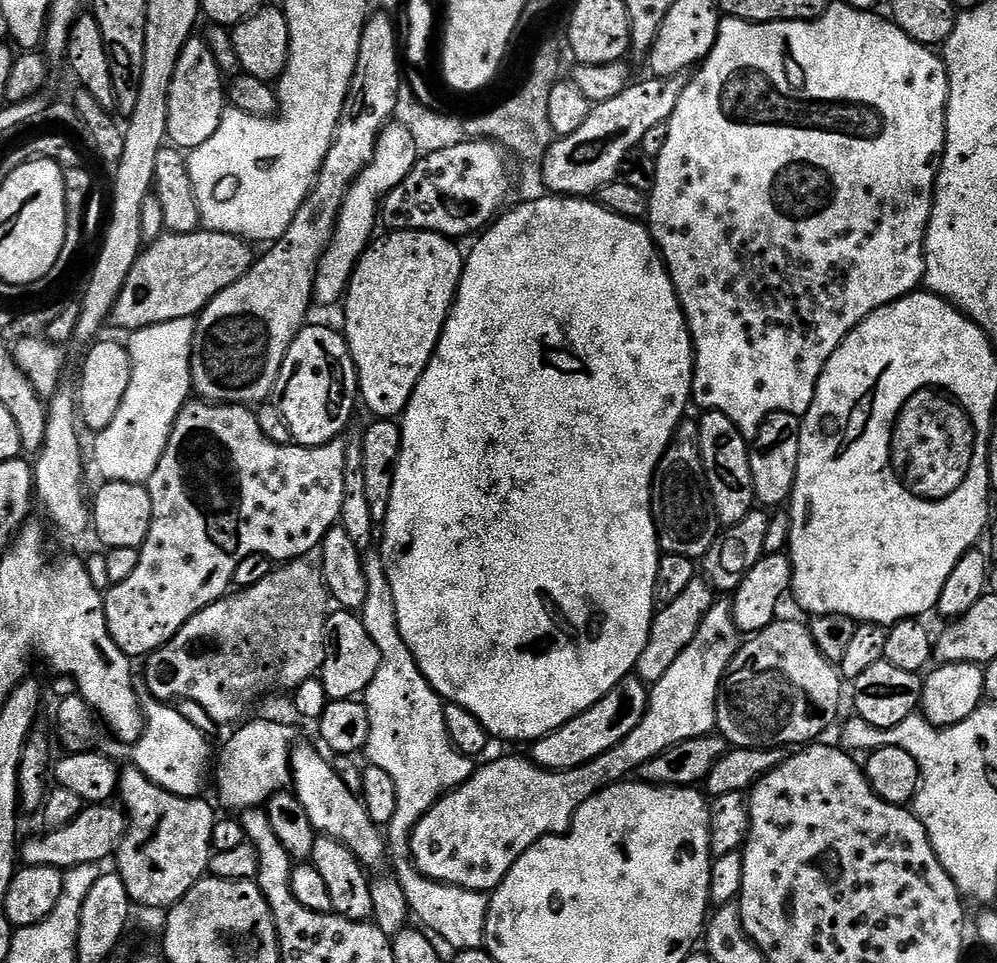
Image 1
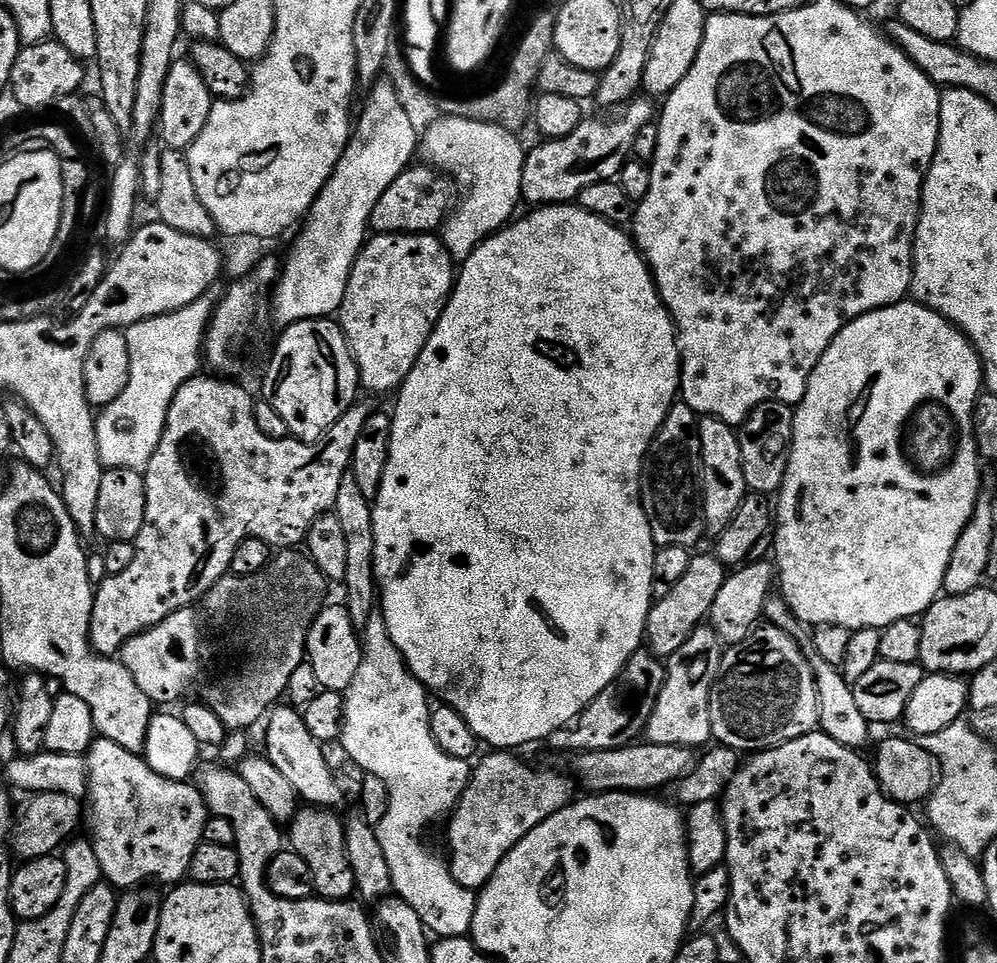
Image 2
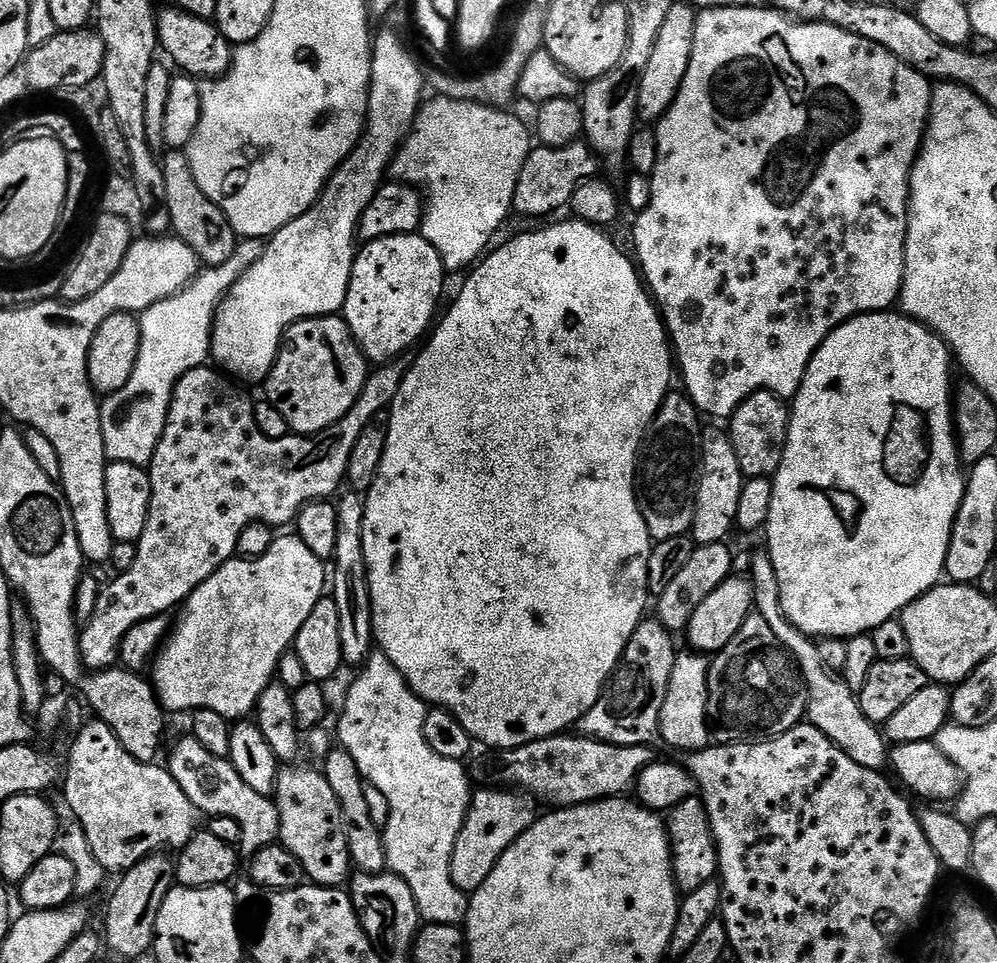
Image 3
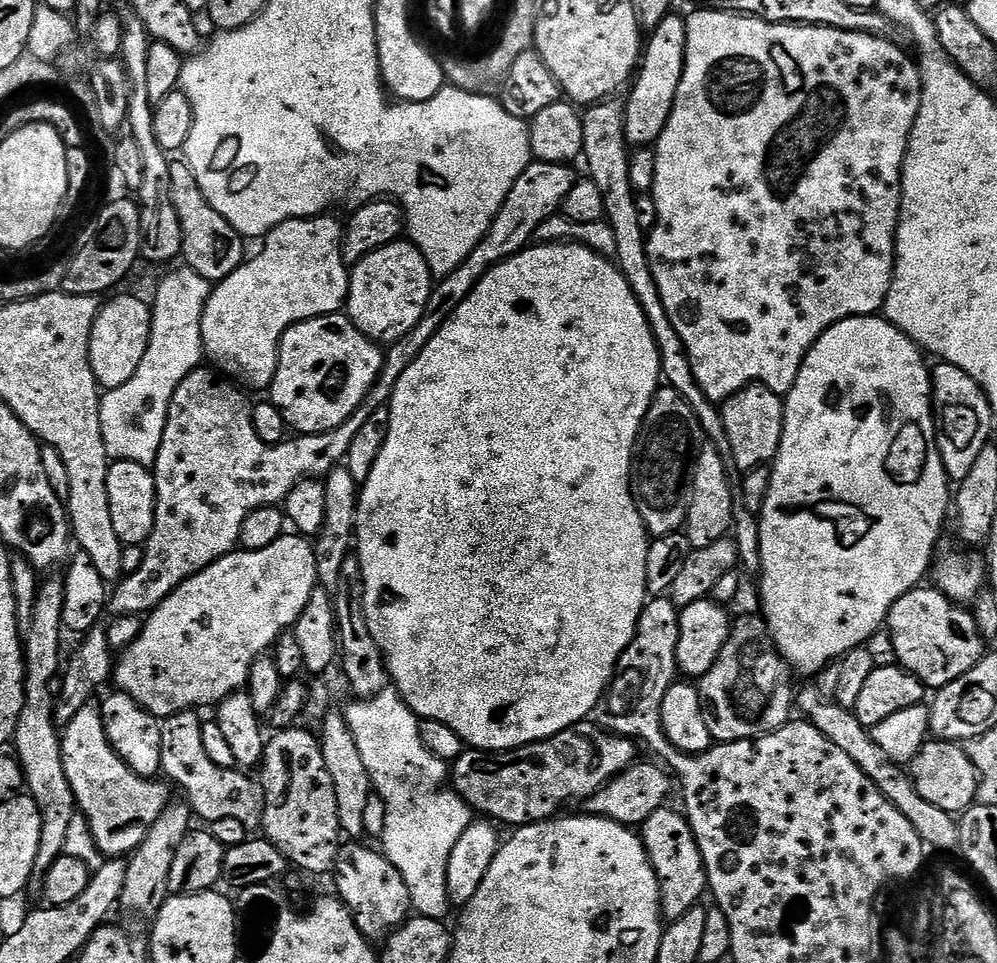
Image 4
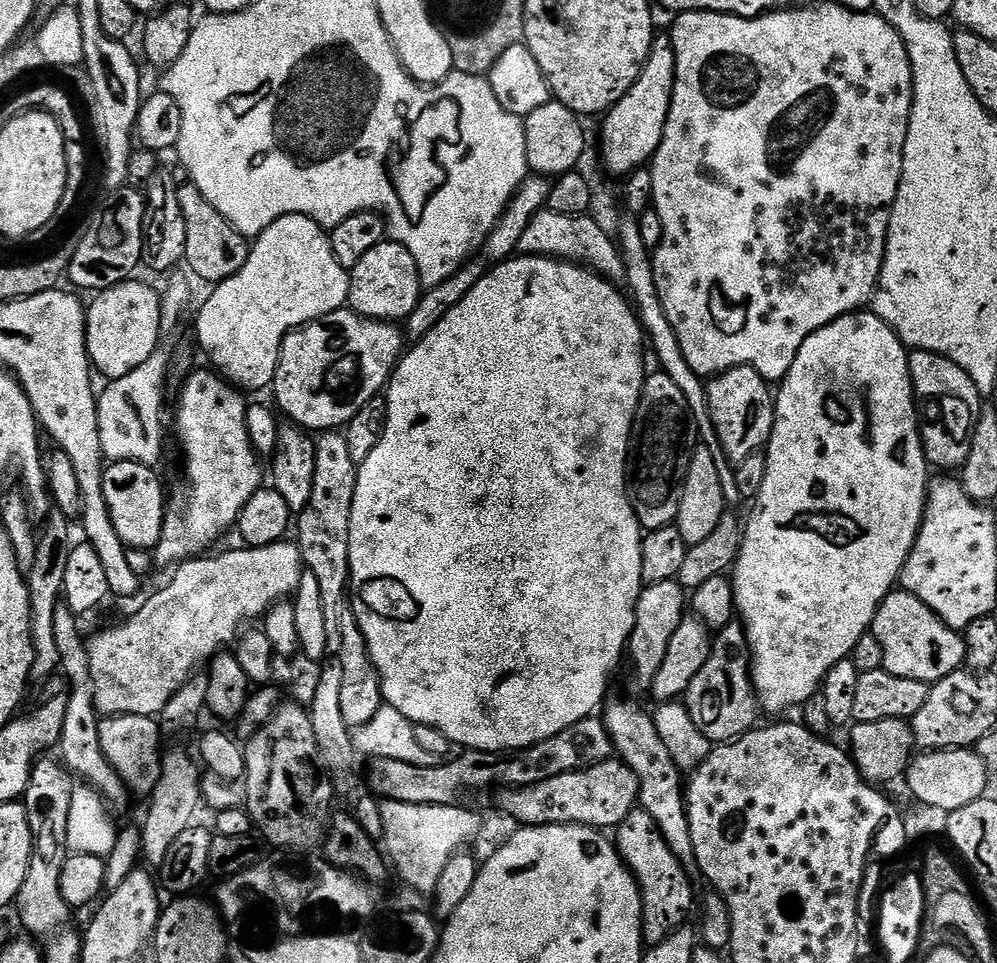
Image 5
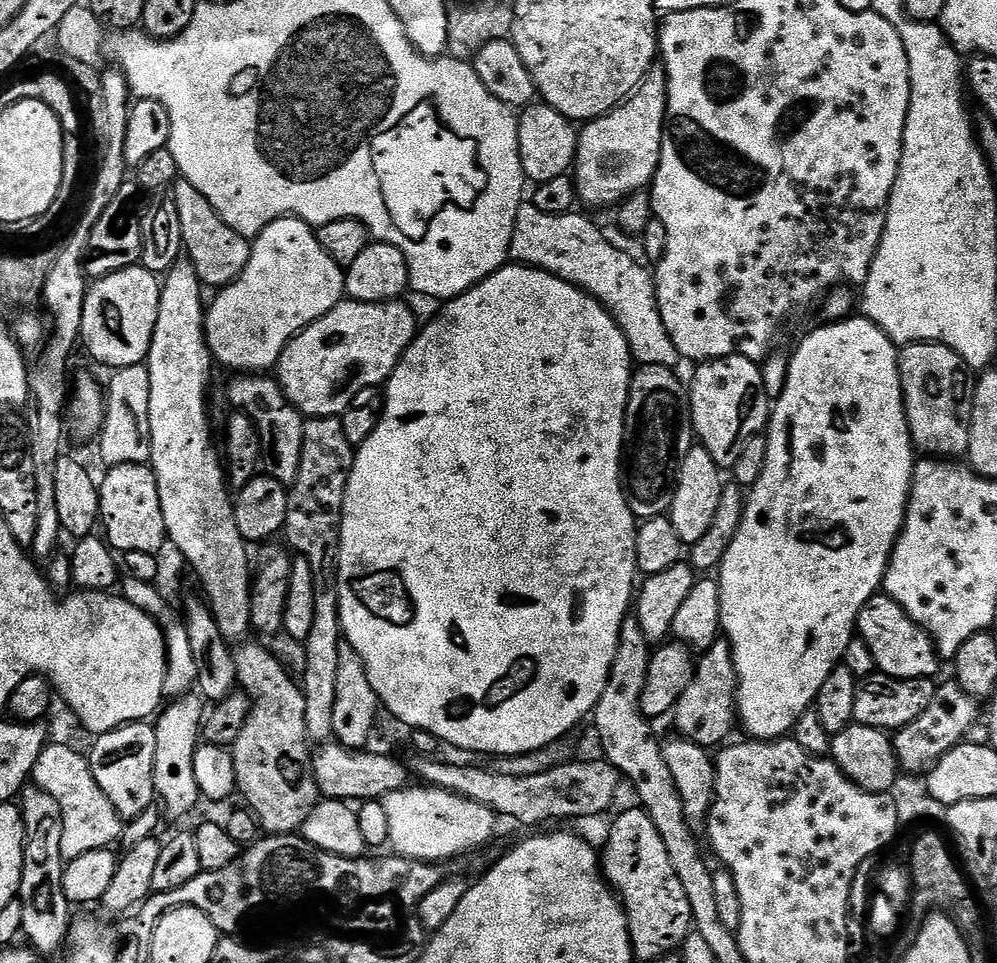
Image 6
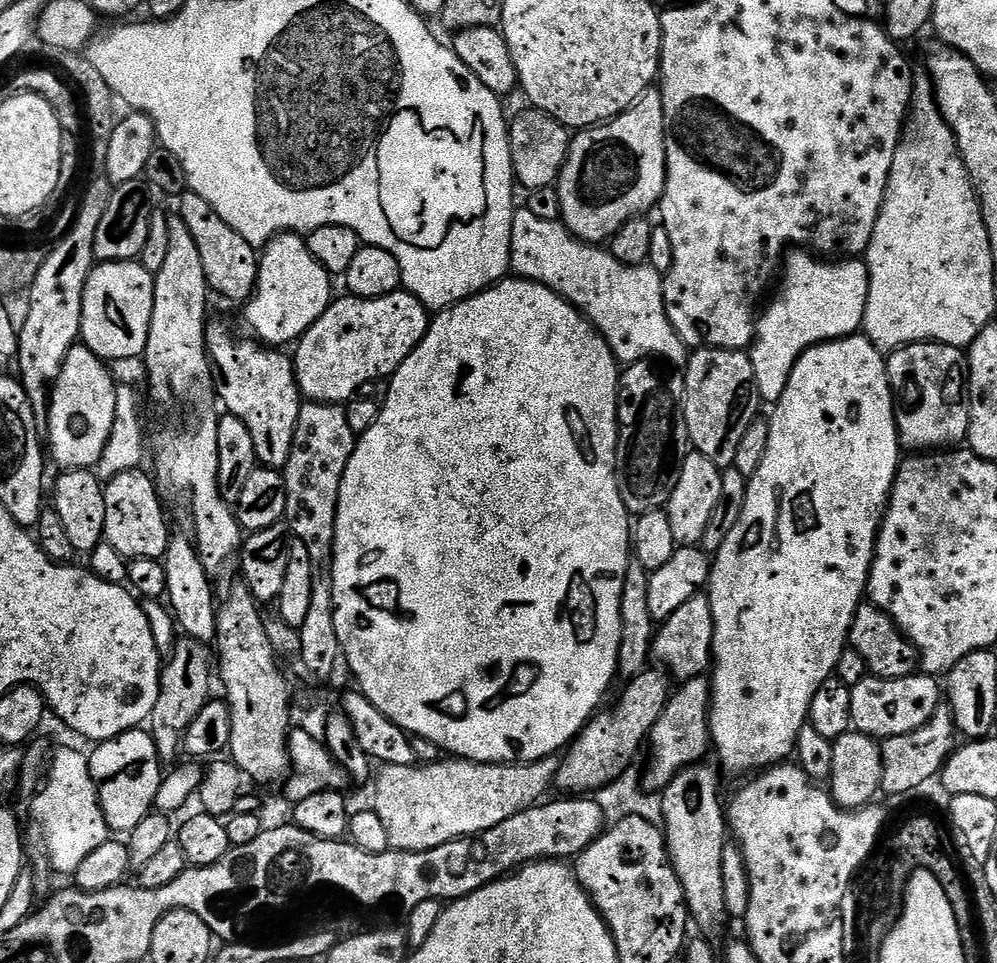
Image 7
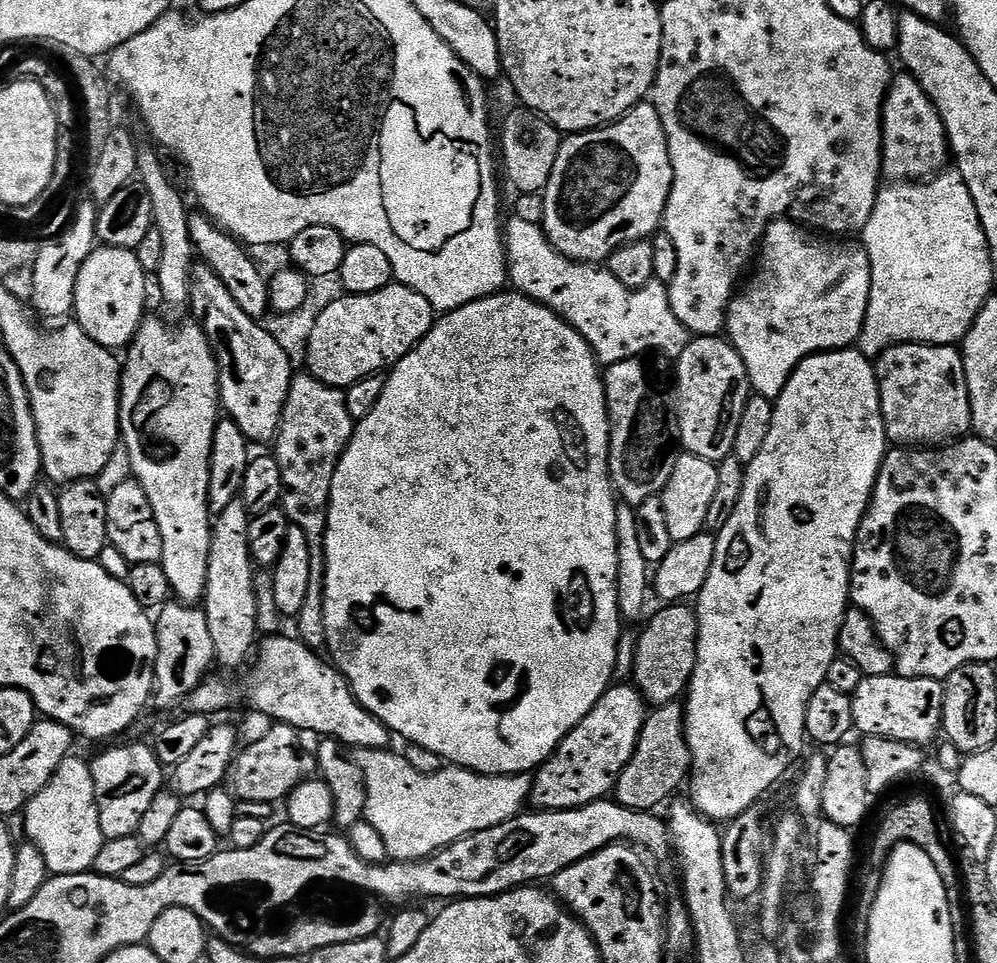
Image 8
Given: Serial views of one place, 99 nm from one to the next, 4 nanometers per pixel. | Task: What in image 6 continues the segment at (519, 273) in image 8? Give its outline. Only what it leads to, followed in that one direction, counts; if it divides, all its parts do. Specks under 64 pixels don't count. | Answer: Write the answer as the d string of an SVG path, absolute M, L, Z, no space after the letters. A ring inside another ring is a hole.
M531 202L521 204L518 218L514 218L510 256L515 263L540 268L590 293L626 334L637 365L661 364L675 369L676 363L681 363L681 354L662 322L653 273L639 259L636 261L630 253L611 244L603 230L580 210L542 214Z

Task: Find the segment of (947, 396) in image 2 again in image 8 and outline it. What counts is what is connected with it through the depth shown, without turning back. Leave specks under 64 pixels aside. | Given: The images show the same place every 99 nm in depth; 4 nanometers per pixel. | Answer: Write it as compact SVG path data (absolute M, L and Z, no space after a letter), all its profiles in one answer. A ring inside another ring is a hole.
M849 346L834 352L819 352L816 356L807 356L792 371L788 385L774 401L774 422L770 426L770 435L754 462L746 466L748 477L742 486L742 498L738 500L738 510L726 522L726 526L716 536L714 566L710 566L710 578L700 591L694 607L700 618L698 658L694 666L692 683L686 689L686 711L684 729L688 744L692 750L691 803L696 805L703 816L713 822L727 822L736 819L750 808L755 808L760 799L787 774L792 763L805 755L806 706L810 694L825 684L826 670L830 662L838 655L840 627L850 607L852 595L852 565L856 551L856 535L860 533L860 524L868 513L868 504L872 500L872 491L876 489L876 479L880 477L880 468L890 451L888 431L884 425L884 415L880 405L880 381L873 361L855 347Z

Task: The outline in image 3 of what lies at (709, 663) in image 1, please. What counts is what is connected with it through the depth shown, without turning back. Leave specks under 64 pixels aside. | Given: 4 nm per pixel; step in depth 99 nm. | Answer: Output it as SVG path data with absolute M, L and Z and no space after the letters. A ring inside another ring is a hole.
M684 650L674 662L674 674L670 674L670 686L666 698L660 701L660 740L672 748L681 748L684 754L699 752L709 747L708 728L708 666L707 655L695 650ZM491 786L481 787L472 793L472 804L464 819L458 842L452 855L452 880L469 894L476 892L494 870L498 858L538 818L537 805L519 790L505 790Z

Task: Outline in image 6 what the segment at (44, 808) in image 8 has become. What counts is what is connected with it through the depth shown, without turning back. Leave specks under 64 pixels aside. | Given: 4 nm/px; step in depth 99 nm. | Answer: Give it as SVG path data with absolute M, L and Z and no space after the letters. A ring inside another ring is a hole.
M45 744L31 779L35 787L46 790L62 810L62 854L65 861L78 858L89 850L112 848L121 839L122 821L120 815L110 806L110 798L102 794L102 786L94 782L88 757L82 751L75 752L73 745Z

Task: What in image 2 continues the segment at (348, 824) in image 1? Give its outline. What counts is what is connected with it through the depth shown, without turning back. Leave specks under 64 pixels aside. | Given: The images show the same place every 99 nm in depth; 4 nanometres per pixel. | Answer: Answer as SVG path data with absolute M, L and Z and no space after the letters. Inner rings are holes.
M284 707L273 708L266 720L268 729L264 732L264 744L268 747L266 749L268 761L278 766L282 778L289 780L290 786L294 786L297 797L305 805L329 810L339 809L339 804L344 800L344 792L336 781L339 780L337 773L326 766L322 756L323 745L317 743L314 734L310 734L310 730L306 730L303 715L295 707Z

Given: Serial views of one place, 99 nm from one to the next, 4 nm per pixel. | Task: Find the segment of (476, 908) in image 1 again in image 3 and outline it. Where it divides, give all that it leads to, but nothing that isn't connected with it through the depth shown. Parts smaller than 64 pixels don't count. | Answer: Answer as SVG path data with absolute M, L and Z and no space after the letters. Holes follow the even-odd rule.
M373 651L359 672L360 677L348 688L344 709L338 712L338 744L350 754L350 758L354 758L365 781L386 794L390 814L384 823L382 835L387 867L392 875L400 876L402 882L410 886L410 894L414 894L414 902L424 924L463 925L470 896L452 880L452 855L468 807L472 804L474 784L469 769L461 761L442 758L442 754L434 754L434 750L430 750L424 737L426 705L416 697L414 690L410 690L394 662L390 662L384 652Z

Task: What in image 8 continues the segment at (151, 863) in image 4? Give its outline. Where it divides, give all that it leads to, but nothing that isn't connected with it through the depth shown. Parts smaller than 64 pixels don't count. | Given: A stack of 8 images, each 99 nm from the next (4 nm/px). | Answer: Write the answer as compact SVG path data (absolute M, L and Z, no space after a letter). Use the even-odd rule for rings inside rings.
M169 602L159 609L156 625L156 686L154 704L160 708L183 705L188 695L213 671L216 651L203 607Z

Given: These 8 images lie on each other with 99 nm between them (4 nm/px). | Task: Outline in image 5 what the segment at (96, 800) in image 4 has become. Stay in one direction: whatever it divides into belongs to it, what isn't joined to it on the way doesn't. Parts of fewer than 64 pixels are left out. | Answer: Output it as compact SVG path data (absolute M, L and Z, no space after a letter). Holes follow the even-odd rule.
M64 600L58 602L54 608L54 638L57 640L61 673L69 684L66 722L62 726L62 738L58 745L58 752L64 755L62 764L73 777L81 776L83 783L99 792L109 805L120 804L126 797L126 789L120 775L110 766L106 754L102 754L100 745L101 717L95 708L94 684L90 674L89 654L84 638L78 630L77 615Z

